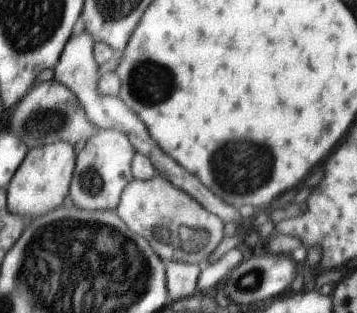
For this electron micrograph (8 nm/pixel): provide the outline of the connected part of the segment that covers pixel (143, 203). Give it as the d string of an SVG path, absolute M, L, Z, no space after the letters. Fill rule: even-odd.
M158 173L149 180L135 179L127 183L114 211L131 232L148 240L163 260L202 266L207 256L223 244L223 236L227 236L227 224L223 224L219 216L207 212L194 197L183 192L183 189L175 188L173 183Z

